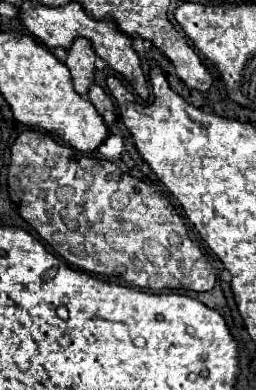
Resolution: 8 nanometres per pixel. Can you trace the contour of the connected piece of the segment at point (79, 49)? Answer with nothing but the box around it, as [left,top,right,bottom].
[66,37,96,95]

